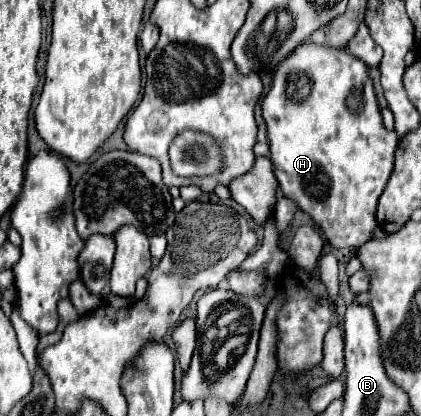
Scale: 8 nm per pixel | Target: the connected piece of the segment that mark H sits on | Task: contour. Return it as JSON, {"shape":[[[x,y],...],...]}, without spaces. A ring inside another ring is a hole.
{"shape":[[[304,42],[300,44],[274,72],[274,82],[272,82],[272,88],[268,92],[268,96],[264,98],[262,102],[262,116],[266,120],[266,126],[268,126],[268,142],[270,142],[270,160],[274,164],[274,174],[276,174],[276,180],[280,184],[280,190],[286,198],[294,200],[298,204],[300,210],[304,210],[306,214],[310,214],[310,218],[322,228],[326,240],[334,246],[334,248],[358,248],[362,246],[368,238],[370,238],[370,232],[378,226],[376,222],[376,204],[378,204],[378,198],[380,194],[384,192],[386,188],[386,182],[392,174],[392,168],[394,168],[394,150],[398,146],[398,136],[396,132],[388,132],[382,124],[382,116],[380,116],[380,110],[378,110],[378,102],[376,102],[376,96],[374,96],[374,86],[372,86],[372,80],[368,76],[368,66],[362,64],[362,60],[354,58],[348,54],[348,50],[336,50],[336,48],[328,48],[328,46],[318,46],[318,44],[312,44],[312,42]]]}

